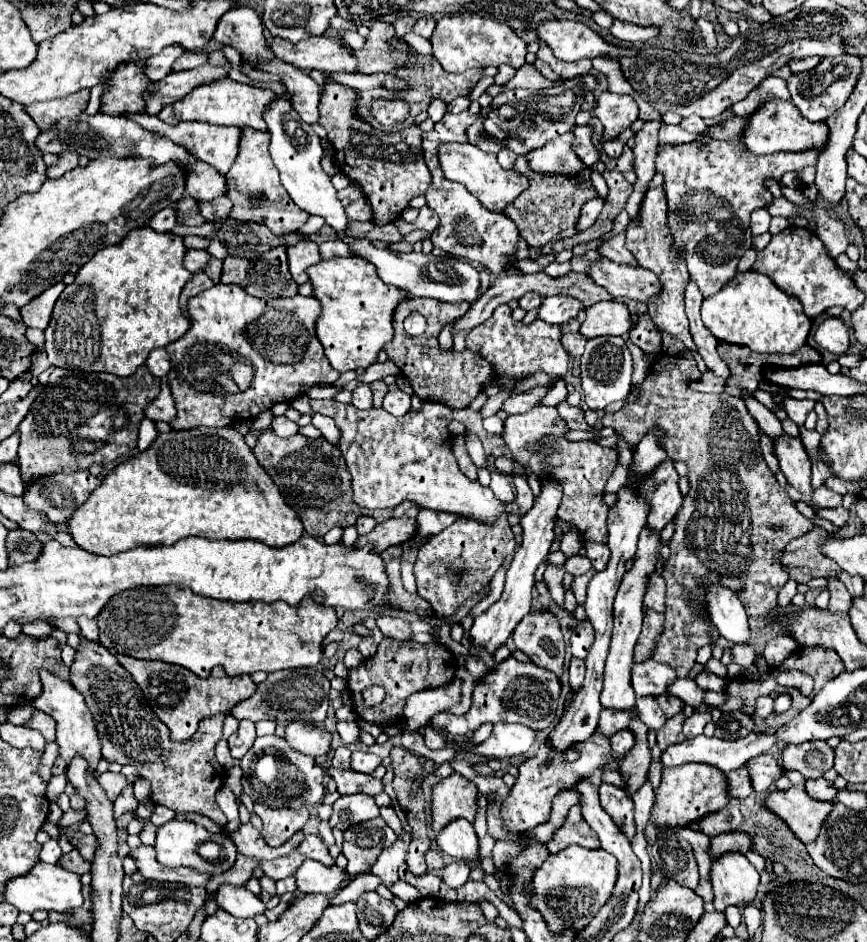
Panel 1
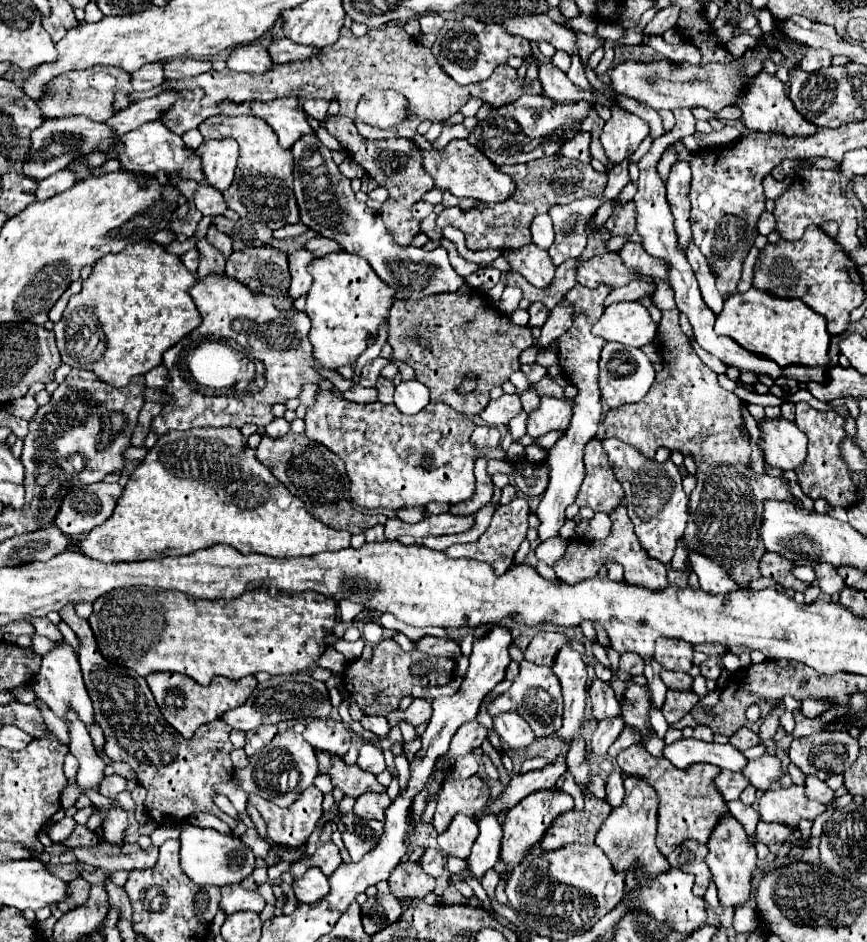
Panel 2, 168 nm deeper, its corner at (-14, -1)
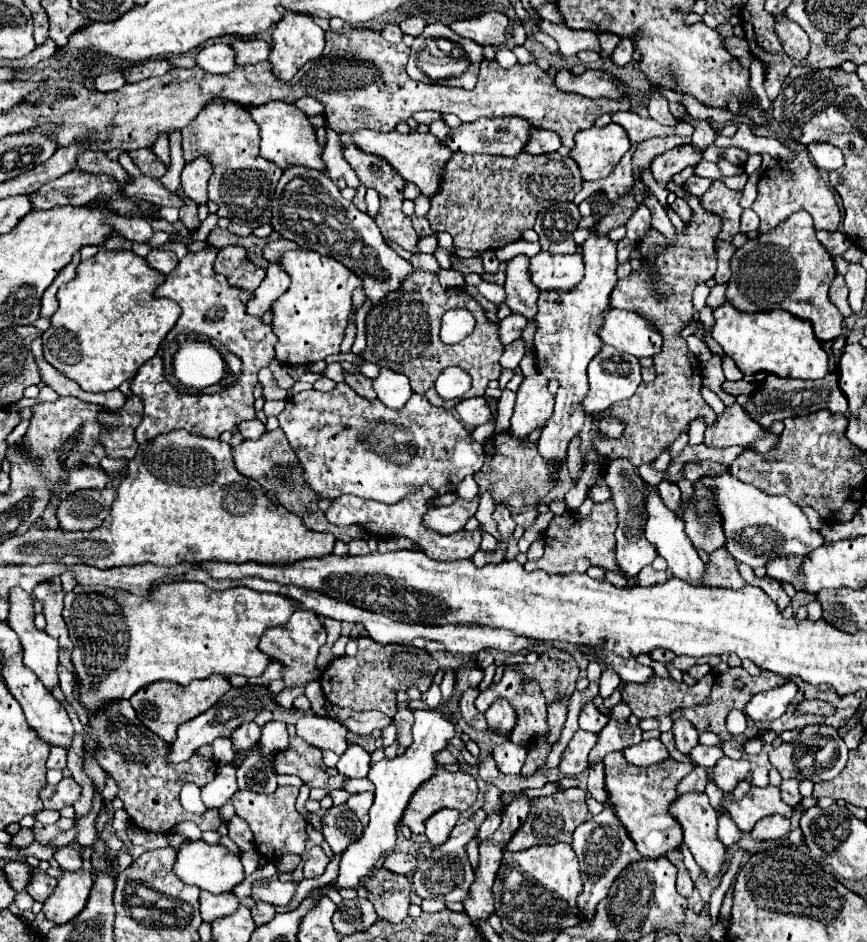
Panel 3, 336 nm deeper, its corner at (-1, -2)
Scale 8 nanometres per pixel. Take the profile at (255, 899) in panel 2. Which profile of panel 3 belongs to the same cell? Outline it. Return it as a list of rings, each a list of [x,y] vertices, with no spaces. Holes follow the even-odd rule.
[[[201,891],[199,905],[201,905],[201,917],[203,917],[203,921],[205,923],[211,923],[217,917],[231,915],[239,907],[239,899],[233,893],[209,895],[207,891]]]

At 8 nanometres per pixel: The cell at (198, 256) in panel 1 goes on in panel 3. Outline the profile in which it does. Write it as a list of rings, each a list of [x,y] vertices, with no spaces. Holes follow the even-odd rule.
[[[151,249],[149,255],[145,257],[145,261],[149,261],[149,267],[153,267],[155,271],[159,271],[163,275],[169,275],[179,263],[179,259],[173,251],[163,251],[163,249]]]

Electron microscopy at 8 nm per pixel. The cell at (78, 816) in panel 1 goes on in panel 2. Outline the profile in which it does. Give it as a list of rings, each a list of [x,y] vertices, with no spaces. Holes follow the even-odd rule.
[[[66,816],[62,818],[60,822],[52,824],[52,828],[48,830],[48,836],[54,840],[54,842],[64,842],[72,832],[74,832],[74,826],[76,826],[76,820]]]

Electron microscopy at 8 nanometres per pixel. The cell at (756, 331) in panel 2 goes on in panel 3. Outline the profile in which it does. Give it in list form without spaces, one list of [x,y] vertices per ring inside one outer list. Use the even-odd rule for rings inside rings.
[[[723,303],[713,311],[715,327],[713,337],[723,351],[735,361],[743,375],[773,373],[791,379],[821,379],[829,373],[829,355],[813,335],[809,321],[797,319],[787,311],[769,313],[739,313],[731,303]]]

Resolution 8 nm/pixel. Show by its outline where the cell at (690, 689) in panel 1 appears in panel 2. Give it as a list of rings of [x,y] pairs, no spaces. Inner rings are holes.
[[[662,670],[660,678],[670,690],[692,690],[692,676],[686,672],[672,672],[672,670]]]

